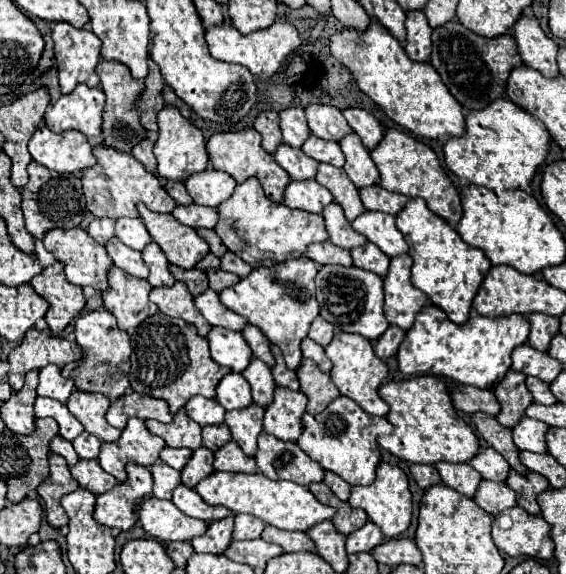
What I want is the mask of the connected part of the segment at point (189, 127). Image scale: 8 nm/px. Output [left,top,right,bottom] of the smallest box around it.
[153,105,209,181]

